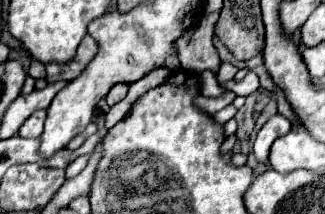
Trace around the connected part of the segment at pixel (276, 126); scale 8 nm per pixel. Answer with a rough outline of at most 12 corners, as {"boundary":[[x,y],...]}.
{"boundary":[[282,114],[272,116],[254,142],[258,162],[268,162],[270,146],[288,134],[292,124]]}

